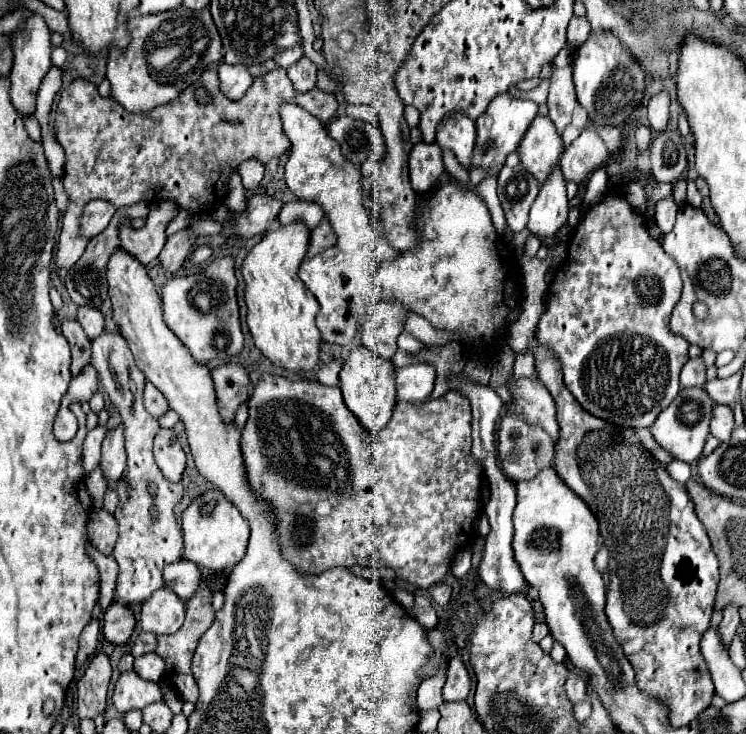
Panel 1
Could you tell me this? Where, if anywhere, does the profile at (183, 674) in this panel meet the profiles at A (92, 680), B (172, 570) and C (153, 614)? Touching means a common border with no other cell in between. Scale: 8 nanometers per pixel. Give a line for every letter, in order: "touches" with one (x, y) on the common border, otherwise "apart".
A: apart
B: touches (194, 593)
C: touches (180, 627)

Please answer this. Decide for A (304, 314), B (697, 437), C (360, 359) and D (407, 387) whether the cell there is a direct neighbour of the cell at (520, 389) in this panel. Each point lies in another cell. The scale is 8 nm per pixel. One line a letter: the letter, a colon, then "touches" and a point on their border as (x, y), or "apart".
A: apart
B: apart
C: apart
D: apart

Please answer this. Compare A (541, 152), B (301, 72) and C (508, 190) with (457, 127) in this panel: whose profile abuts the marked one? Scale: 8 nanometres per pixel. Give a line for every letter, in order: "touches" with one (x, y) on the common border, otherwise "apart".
A: apart
B: apart
C: apart

